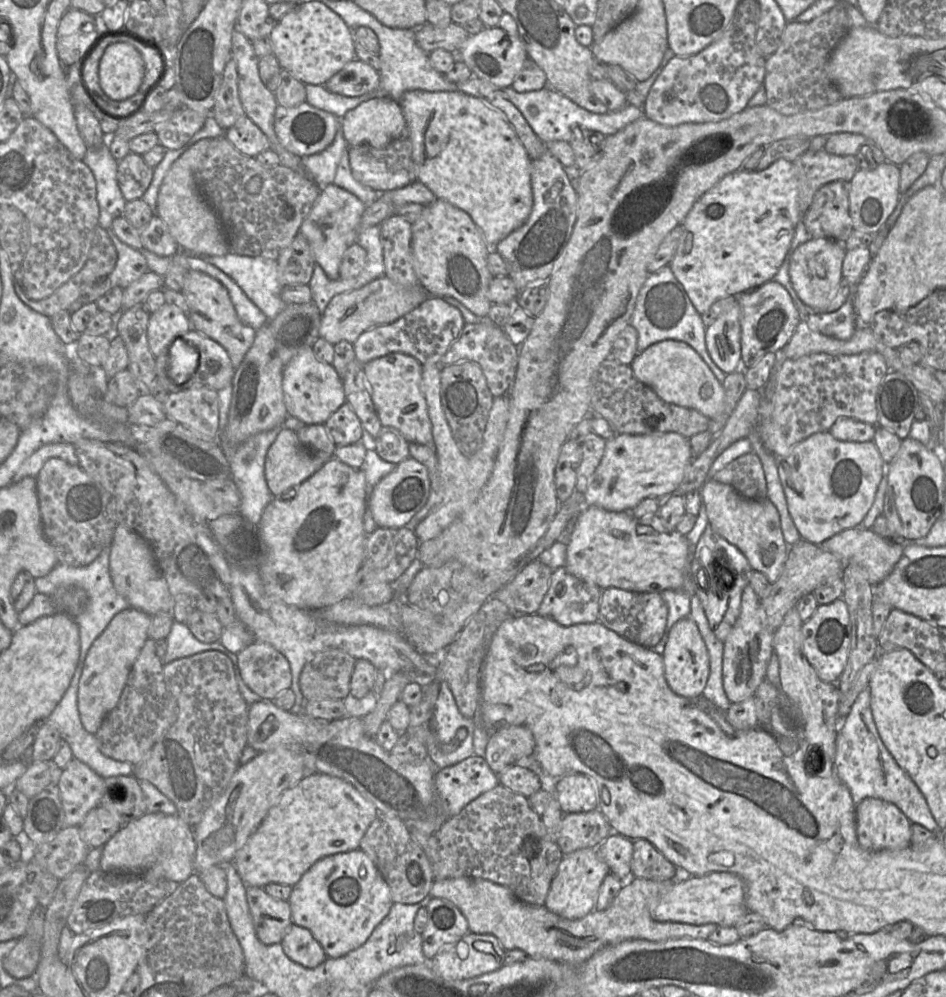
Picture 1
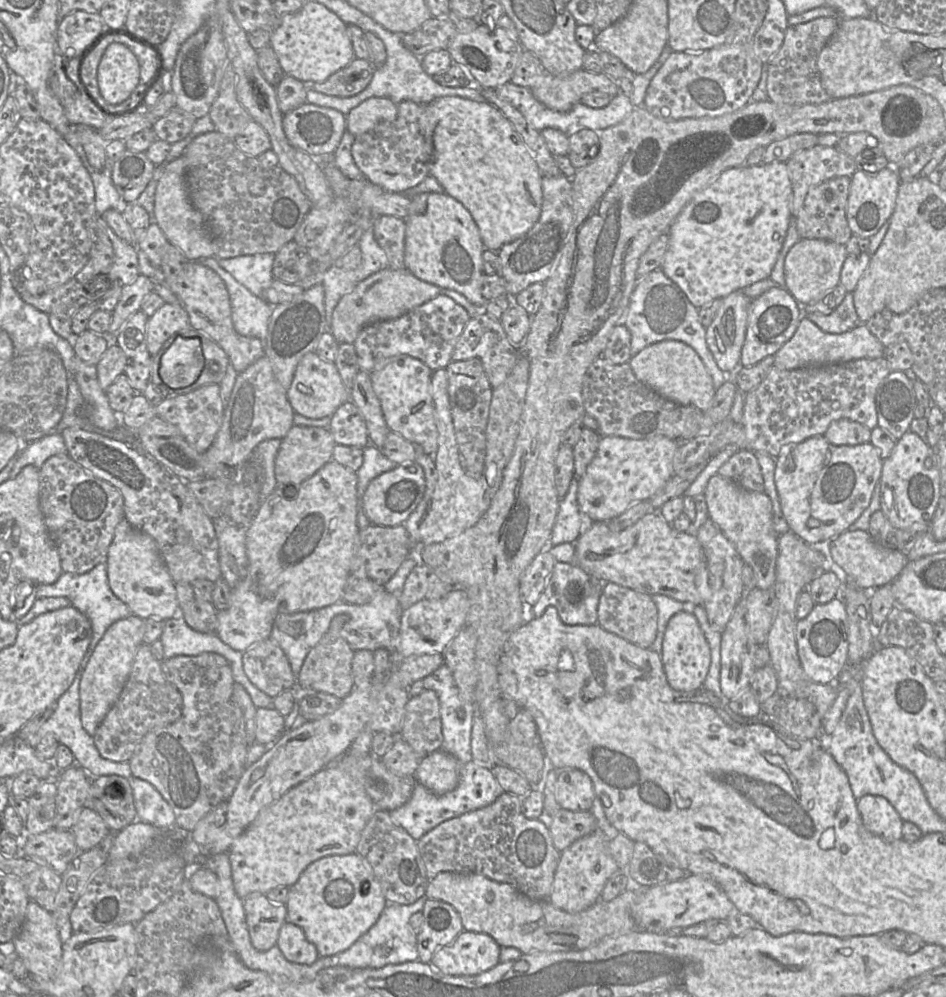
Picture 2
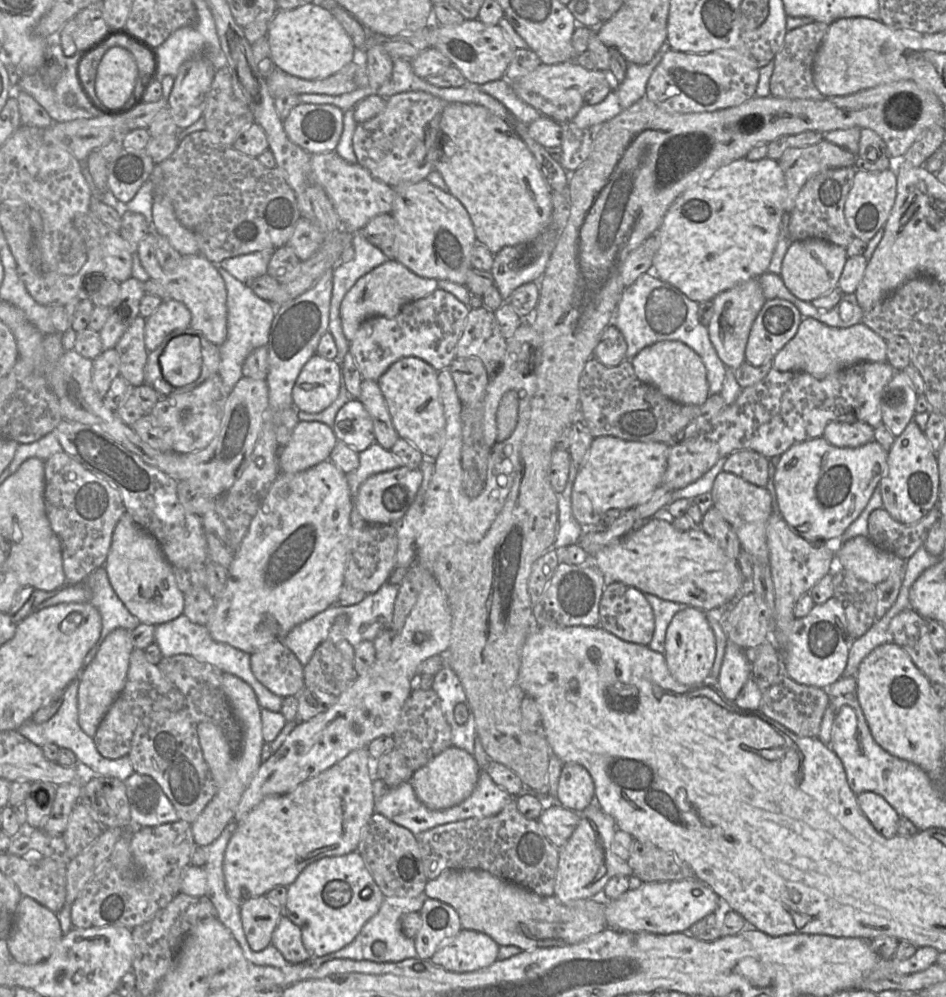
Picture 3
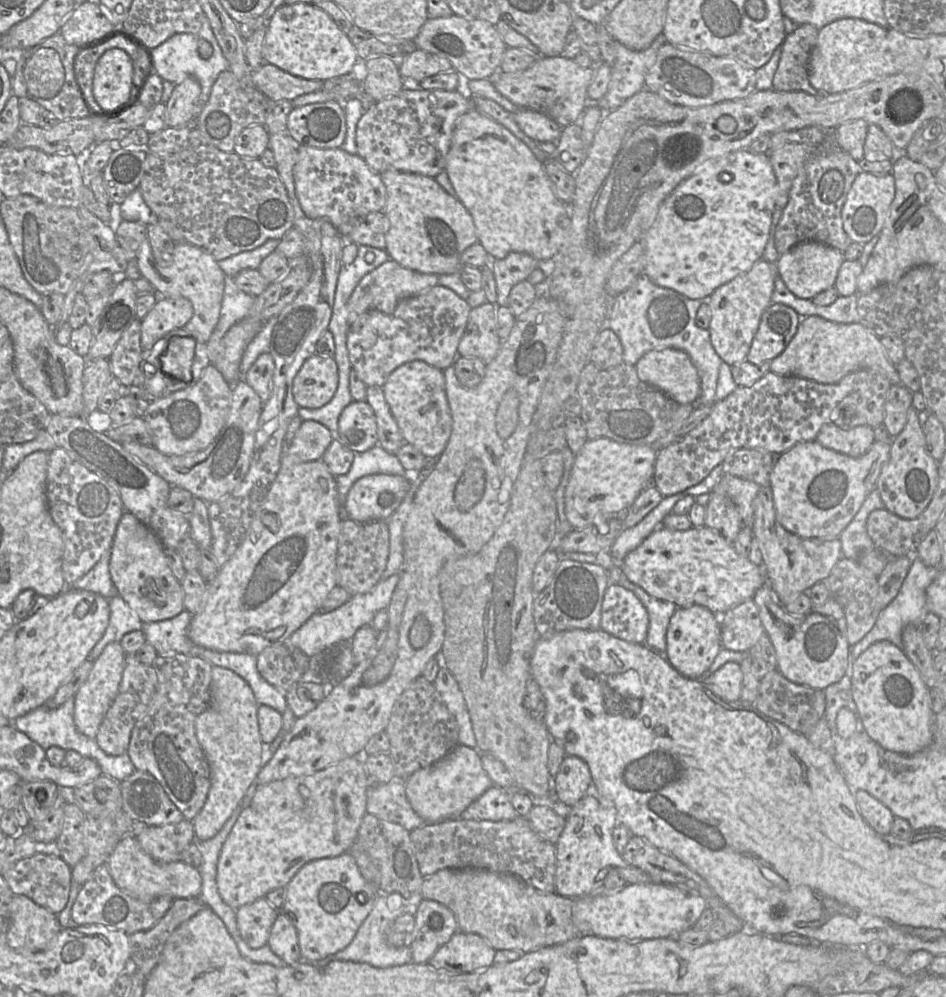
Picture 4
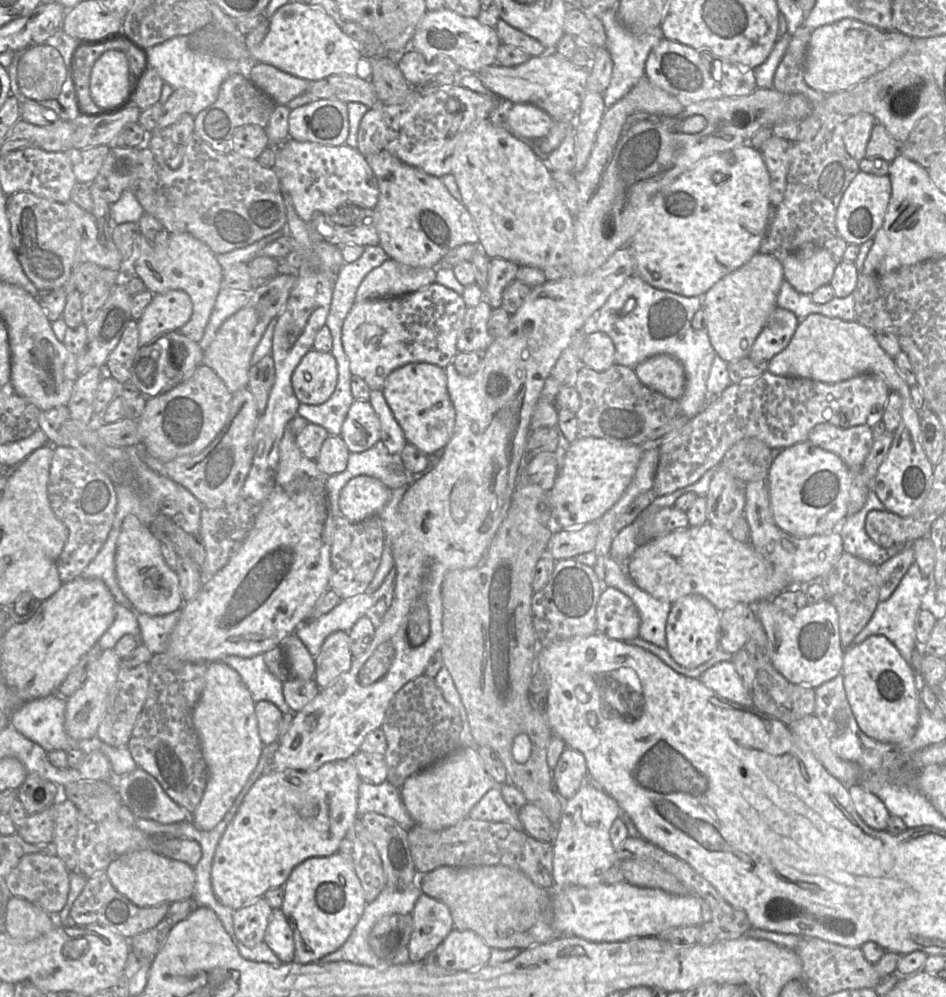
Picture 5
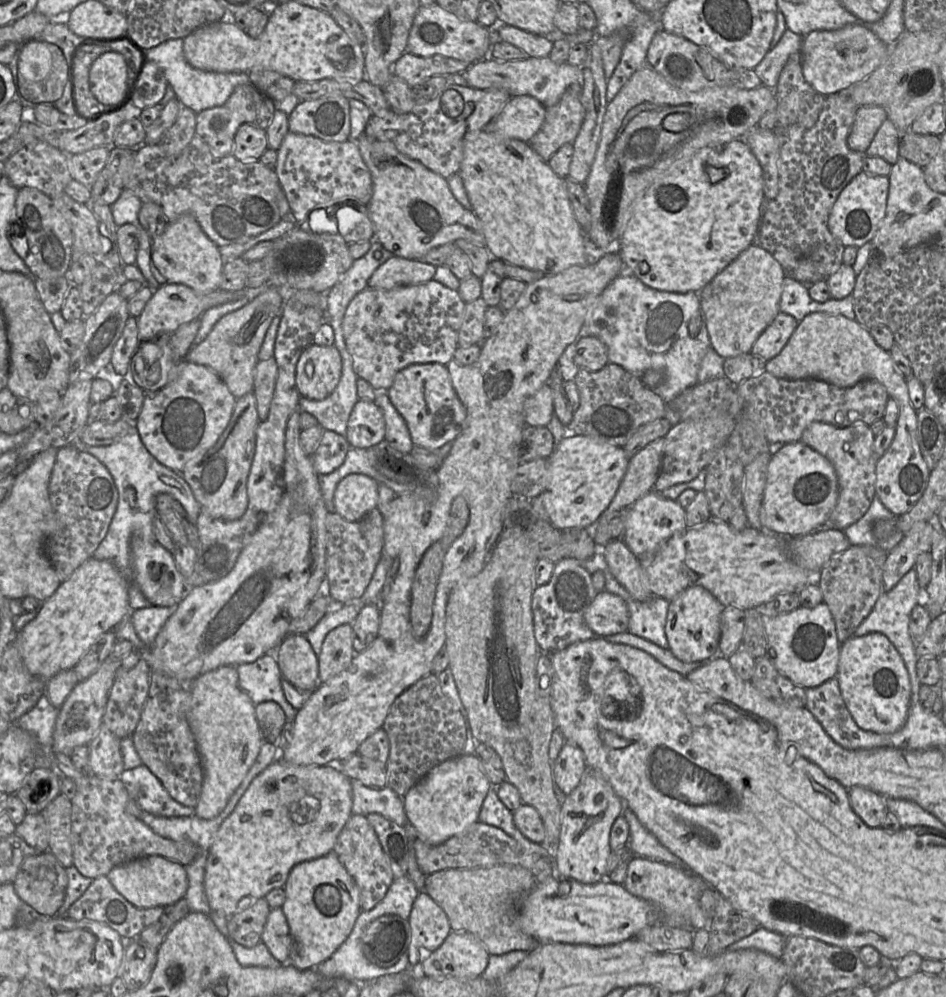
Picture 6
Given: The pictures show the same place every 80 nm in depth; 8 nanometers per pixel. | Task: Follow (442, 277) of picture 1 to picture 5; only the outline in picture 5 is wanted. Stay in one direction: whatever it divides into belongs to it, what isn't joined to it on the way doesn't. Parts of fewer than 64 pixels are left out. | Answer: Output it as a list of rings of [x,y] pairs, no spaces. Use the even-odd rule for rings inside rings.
[[[387,151],[365,157],[378,181],[379,197],[375,211],[379,245],[389,258],[412,267],[436,269],[439,261],[450,250],[462,244],[478,244],[479,237],[474,221],[462,202],[457,201],[439,177],[407,165]]]

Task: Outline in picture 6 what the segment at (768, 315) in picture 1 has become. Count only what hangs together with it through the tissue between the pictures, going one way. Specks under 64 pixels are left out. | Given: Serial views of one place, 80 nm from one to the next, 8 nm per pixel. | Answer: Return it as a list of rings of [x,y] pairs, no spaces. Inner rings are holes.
[[[779,312],[753,344],[750,353],[765,362],[772,359],[787,344],[798,323],[793,316]]]

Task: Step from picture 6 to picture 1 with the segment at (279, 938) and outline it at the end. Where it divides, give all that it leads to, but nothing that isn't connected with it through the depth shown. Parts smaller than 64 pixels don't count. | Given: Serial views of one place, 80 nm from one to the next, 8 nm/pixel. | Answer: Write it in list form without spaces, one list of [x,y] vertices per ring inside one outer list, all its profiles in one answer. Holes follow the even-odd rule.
[[[292,924],[281,941],[284,953],[292,961],[306,968],[323,963],[327,956],[312,933],[301,926]]]

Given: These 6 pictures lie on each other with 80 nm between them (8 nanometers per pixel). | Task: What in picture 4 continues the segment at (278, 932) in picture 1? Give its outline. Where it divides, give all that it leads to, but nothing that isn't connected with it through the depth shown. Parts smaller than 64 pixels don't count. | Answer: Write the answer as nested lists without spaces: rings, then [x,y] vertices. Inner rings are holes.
[[[260,898],[236,910],[240,936],[250,948],[258,949],[267,944],[278,914],[279,910],[266,898]]]

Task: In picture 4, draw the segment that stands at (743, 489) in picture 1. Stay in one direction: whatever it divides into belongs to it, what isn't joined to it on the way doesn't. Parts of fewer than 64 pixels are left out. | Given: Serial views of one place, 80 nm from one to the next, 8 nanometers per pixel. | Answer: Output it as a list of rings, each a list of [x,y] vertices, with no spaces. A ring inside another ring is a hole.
[[[736,449],[722,462],[723,472],[768,487],[771,471],[780,455],[758,449]]]

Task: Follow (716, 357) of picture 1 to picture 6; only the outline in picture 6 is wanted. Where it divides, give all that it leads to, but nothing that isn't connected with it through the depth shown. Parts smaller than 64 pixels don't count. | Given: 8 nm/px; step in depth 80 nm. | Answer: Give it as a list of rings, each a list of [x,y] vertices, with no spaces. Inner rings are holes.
[[[751,244],[723,271],[717,274],[700,292],[700,310],[709,333],[711,347],[724,359],[749,353],[762,332],[780,312],[785,270],[772,255],[761,246]]]

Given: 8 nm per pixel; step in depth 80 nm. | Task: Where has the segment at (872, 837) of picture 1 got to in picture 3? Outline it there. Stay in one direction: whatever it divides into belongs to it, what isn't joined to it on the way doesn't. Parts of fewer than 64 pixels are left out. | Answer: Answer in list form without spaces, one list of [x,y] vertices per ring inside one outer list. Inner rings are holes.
[[[863,792],[857,795],[860,810],[875,830],[885,838],[898,835],[900,816],[879,794]]]

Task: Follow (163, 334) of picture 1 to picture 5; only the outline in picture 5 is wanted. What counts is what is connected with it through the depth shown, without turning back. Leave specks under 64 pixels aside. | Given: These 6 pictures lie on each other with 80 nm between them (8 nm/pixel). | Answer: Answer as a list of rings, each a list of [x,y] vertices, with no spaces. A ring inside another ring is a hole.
[[[170,290],[154,294],[137,321],[139,346],[149,344],[163,333],[179,330],[188,322],[192,313],[192,301],[184,291]]]

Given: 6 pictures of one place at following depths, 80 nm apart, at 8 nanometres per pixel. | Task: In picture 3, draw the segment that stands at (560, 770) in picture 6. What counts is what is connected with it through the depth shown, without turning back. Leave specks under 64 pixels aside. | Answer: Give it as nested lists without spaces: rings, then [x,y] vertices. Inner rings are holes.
[[[564,763],[558,781],[558,805],[577,813],[590,805],[595,796],[594,782],[580,764]]]

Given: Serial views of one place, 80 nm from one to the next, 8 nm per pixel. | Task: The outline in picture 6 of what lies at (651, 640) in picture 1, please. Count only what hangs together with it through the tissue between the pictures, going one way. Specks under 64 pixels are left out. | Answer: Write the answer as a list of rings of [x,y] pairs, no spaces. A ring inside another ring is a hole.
[[[598,592],[585,611],[584,621],[598,637],[627,632],[629,610],[623,598],[607,592]]]

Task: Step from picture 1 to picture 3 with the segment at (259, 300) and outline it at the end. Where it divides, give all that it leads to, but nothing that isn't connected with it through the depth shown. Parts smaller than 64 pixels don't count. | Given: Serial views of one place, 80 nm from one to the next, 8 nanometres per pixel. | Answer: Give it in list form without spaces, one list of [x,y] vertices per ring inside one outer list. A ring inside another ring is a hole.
[[[276,249],[239,255],[221,261],[218,265],[240,282],[246,284],[254,278],[267,274],[268,263]]]

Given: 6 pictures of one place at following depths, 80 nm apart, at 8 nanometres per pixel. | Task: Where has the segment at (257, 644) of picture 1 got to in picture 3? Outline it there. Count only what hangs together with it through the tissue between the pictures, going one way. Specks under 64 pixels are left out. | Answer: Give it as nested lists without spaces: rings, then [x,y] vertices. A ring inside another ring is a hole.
[[[282,641],[252,653],[250,666],[257,680],[282,698],[296,696],[305,686],[304,666]]]

